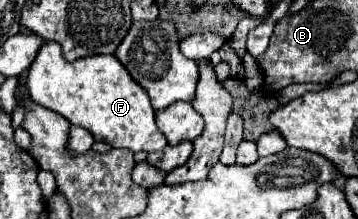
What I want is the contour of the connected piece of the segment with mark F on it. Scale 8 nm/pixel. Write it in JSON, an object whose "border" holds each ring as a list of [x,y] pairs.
{"border":[[[49,40],[35,56],[35,62],[29,66],[27,92],[31,102],[65,116],[75,126],[83,126],[95,136],[95,140],[109,142],[113,148],[129,148],[133,152],[157,152],[167,146],[165,136],[155,126],[155,110],[147,98],[147,92],[131,78],[131,74],[127,74],[127,70],[123,70],[123,66],[119,66],[119,62],[115,62],[115,56],[85,56],[77,58],[75,62],[67,62],[61,54],[61,46]]]}

